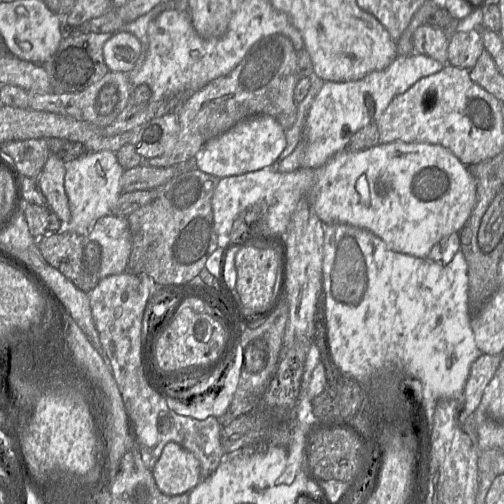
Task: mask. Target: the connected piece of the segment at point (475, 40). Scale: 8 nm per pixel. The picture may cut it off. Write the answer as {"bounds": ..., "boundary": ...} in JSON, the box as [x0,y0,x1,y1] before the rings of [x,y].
{"bounds":[448,30,484,70],"boundary":[[[476,30],[449,35],[448,64],[471,70],[484,50],[481,35]]]}

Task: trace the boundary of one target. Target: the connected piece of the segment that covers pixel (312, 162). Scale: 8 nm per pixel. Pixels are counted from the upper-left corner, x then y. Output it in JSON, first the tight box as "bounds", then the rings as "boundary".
{"bounds":[277,54,444,172],"boundary":[[[412,54],[410,56],[397,56],[396,59],[384,70],[369,73],[364,78],[351,82],[324,82],[320,92],[316,96],[309,113],[307,115],[302,138],[294,149],[277,166],[280,172],[292,172],[301,167],[318,168],[328,162],[332,157],[347,148],[351,137],[361,128],[370,123],[376,123],[379,116],[390,105],[392,100],[406,92],[420,79],[438,73],[444,68],[444,64],[422,54]]]}

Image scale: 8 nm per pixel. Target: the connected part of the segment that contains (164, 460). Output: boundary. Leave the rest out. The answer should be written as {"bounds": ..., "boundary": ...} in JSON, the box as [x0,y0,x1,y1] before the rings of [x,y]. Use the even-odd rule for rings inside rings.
{"bounds":[152,442,201,496],"boundary":[[[175,442],[164,446],[152,473],[159,490],[168,496],[189,493],[201,481],[198,459]]]}

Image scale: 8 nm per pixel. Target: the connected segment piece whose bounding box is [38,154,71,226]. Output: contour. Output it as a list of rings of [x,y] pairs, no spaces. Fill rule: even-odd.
[[[50,154],[38,177],[38,184],[46,198],[46,205],[64,226],[70,226],[71,211],[64,189],[64,176],[65,163],[55,154]]]

